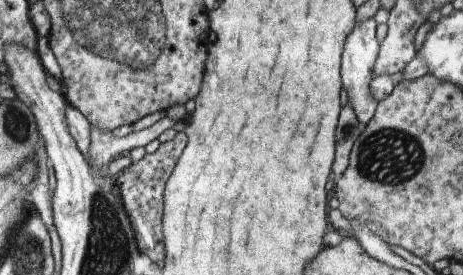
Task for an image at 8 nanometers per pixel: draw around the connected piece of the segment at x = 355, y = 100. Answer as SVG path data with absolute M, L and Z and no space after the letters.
M368 19L356 25L354 33L348 38L345 53L343 53L343 79L342 83L347 89L349 103L354 107L358 119L365 125L374 120L378 112L378 101L371 92L372 80L374 79L375 63L379 57L379 37L377 37L377 23L375 19Z

